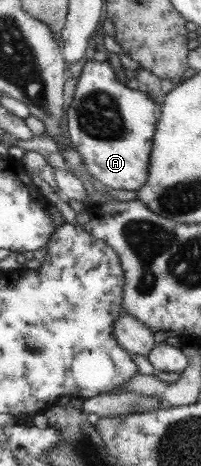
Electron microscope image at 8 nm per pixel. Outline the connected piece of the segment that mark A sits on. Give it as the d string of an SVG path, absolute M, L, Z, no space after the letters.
M88 58L82 66L77 81L71 85L72 101L67 109L67 132L70 146L78 153L86 172L97 182L114 190L136 192L149 178L150 152L153 150L155 116L153 101L137 90L129 90L115 80L115 74L107 61Z

